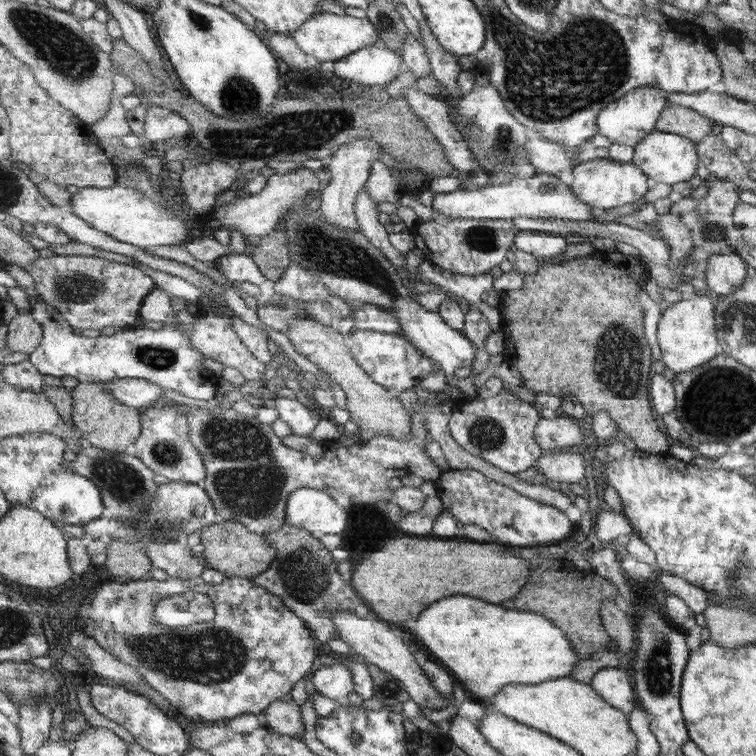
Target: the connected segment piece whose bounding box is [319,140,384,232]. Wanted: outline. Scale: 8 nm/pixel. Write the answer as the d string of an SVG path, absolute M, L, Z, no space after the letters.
M353 140L349 144L343 144L337 153L328 159L326 166L331 172L331 178L319 193L322 204L319 210L323 211L324 218L328 222L346 228L349 232L360 228L358 218L355 216L357 195L363 191L366 182L369 181L369 172L373 163L379 161L383 152L381 144L375 140Z

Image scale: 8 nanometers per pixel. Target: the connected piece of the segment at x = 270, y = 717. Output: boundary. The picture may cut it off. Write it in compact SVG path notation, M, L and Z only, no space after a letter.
M282 699L271 703L262 716L264 725L271 727L279 734L291 738L303 738L305 722L301 716L301 708L294 702L284 702Z

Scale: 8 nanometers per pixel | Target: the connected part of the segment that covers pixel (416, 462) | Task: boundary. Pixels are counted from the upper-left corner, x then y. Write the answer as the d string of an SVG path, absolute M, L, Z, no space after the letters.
M193 407L187 412L187 420L192 428L191 438L206 460L207 478L203 487L212 498L221 519L242 522L251 532L263 536L268 532L279 530L286 524L288 498L300 488L325 491L330 486L333 491L340 490L348 494L352 504L381 506L383 501L396 500L394 490L391 488L393 478L403 480L407 475L419 475L426 481L437 481L443 473L425 451L430 434L423 414L413 415L410 439L396 439L387 435L376 436L370 441L350 447L337 441L329 444L323 443L325 454L322 457L316 457L307 451L295 450L293 447L287 446L282 438L273 432L270 424L259 422L259 418L247 418L231 408L197 409Z

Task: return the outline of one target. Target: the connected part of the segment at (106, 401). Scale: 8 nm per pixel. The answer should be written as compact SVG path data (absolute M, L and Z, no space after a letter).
M79 382L72 391L74 398L73 422L87 444L98 446L113 454L123 454L141 436L143 410L125 406L105 388L105 382Z

